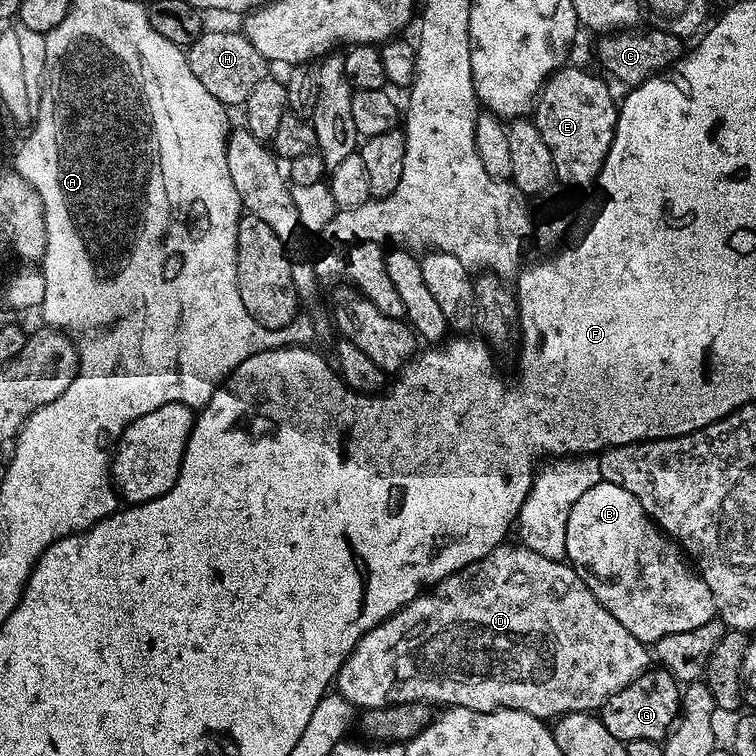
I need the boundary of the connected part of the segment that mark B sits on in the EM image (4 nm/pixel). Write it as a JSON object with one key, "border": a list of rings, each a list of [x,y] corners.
{"border":[[[601,480],[598,486],[590,486],[590,490],[574,502],[574,510],[570,510],[570,518],[566,521],[564,554],[578,578],[586,582],[590,594],[594,594],[594,598],[598,598],[598,602],[602,602],[602,606],[606,606],[606,610],[639,640],[654,642],[666,638],[666,634],[698,630],[698,626],[704,626],[717,615],[718,609],[706,582],[686,559],[680,545],[652,523],[646,510],[642,510],[642,502],[638,502],[630,490],[614,486],[614,482]]]}

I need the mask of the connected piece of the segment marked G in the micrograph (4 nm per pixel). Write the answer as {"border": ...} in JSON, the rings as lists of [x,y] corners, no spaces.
{"border":[[[649,667],[622,690],[618,690],[599,709],[598,717],[611,734],[625,742],[634,738],[663,741],[680,714],[681,681],[675,680],[665,668]]]}

